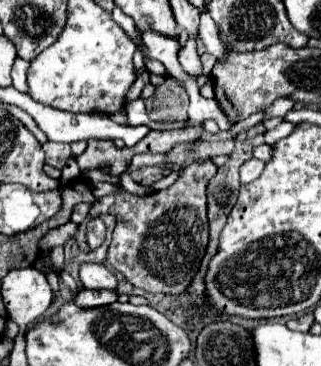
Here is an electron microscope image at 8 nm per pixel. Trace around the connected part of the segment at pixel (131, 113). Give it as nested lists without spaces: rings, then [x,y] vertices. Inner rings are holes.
[[[133,100],[129,102],[129,108],[127,108],[127,119],[130,126],[146,125],[151,130],[171,130],[181,129],[186,126],[186,121],[183,122],[155,122],[152,121],[145,108],[144,100]]]

